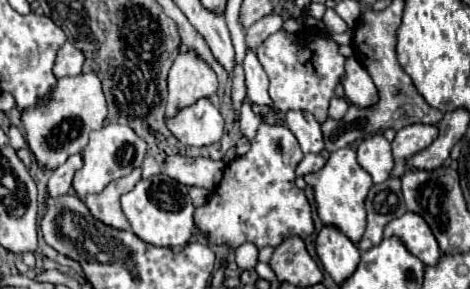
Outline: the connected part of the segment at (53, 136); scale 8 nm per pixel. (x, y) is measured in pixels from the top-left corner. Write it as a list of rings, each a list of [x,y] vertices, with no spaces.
[[[85,73],[77,77],[63,77],[57,81],[57,87],[37,103],[37,107],[27,107],[21,111],[23,133],[29,149],[39,167],[57,169],[67,157],[81,153],[89,141],[89,133],[103,127],[107,117],[107,103],[101,89],[101,81],[95,73]]]

